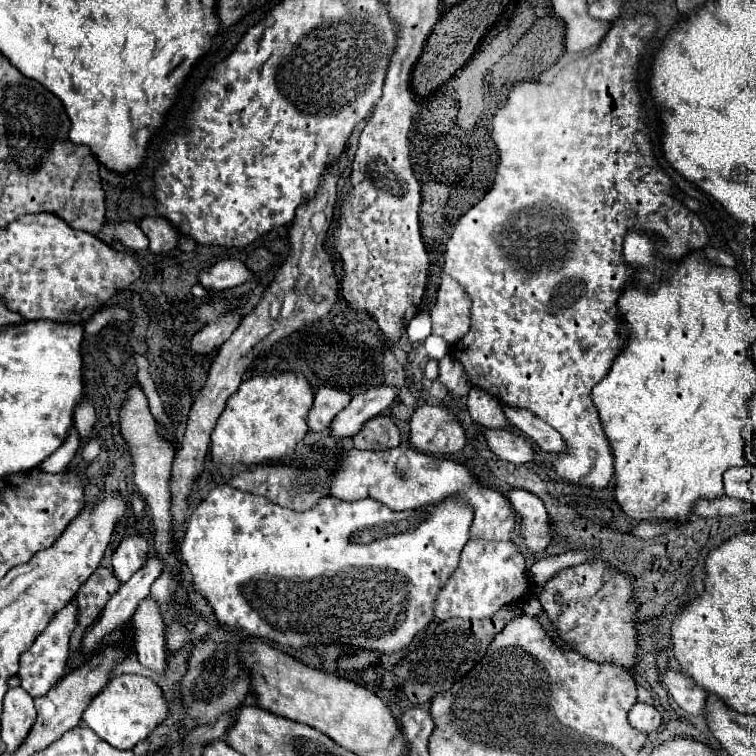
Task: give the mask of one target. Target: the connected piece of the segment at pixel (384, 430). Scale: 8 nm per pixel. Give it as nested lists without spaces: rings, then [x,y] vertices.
[[[378,415],[362,425],[352,443],[356,449],[392,449],[400,445],[400,431],[390,417]]]

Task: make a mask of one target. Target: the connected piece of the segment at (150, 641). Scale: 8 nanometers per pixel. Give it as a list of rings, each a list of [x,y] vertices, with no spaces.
[[[144,599],[134,617],[134,635],[136,635],[136,653],[142,667],[152,669],[154,673],[166,673],[168,659],[164,649],[164,623],[158,611],[158,605],[150,599]]]

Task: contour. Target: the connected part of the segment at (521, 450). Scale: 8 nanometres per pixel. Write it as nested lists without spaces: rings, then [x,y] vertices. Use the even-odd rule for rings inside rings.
[[[482,429],[486,443],[494,455],[510,463],[528,463],[532,459],[532,447],[528,439],[520,433],[510,433],[506,429]]]

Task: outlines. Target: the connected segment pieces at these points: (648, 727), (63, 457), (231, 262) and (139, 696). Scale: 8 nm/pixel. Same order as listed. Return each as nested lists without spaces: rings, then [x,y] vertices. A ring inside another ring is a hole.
[[[636,703],[630,713],[628,713],[628,721],[634,729],[642,731],[642,733],[654,733],[660,723],[662,723],[662,717],[660,713],[652,707],[652,705],[646,705],[646,703]]]
[[[72,429],[70,435],[68,435],[68,439],[66,439],[66,443],[62,443],[62,447],[58,449],[58,453],[52,453],[52,455],[42,463],[42,469],[44,469],[46,473],[62,473],[64,469],[68,469],[68,465],[70,465],[72,457],[76,455],[78,447],[80,447],[80,437],[78,437],[76,429]]]
[[[222,259],[214,263],[212,267],[204,269],[198,277],[198,281],[208,291],[224,291],[238,287],[254,277],[254,271],[240,259]]]
[[[124,674],[114,677],[108,687],[94,697],[82,715],[82,723],[88,725],[98,737],[108,741],[118,749],[132,749],[168,715],[162,689],[148,677],[136,674]]]

